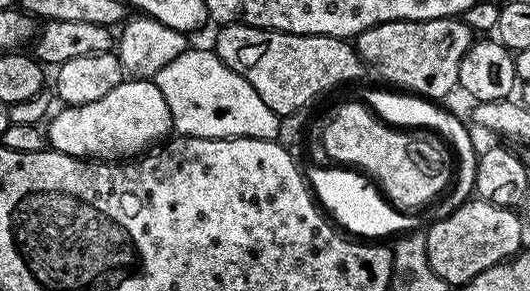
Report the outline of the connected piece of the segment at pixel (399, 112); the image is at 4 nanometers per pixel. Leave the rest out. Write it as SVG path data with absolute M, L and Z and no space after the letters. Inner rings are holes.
M368 89L364 93L363 102L367 105L367 108L371 112L377 114L382 118L385 123L393 125L394 128L413 128L417 130L425 129L433 131L438 134L447 144L451 147L453 154L456 156L457 162L460 161L460 169L462 171L460 178L458 176L453 180L451 189L433 206L434 214L433 218L438 220L440 218L446 218L448 215L452 215L452 212L468 201L473 196L474 181L475 181L475 167L477 165L478 149L474 147L472 137L467 127L454 115L440 109L433 100L429 98L419 97L417 94L411 94L406 91L395 91L392 89Z

